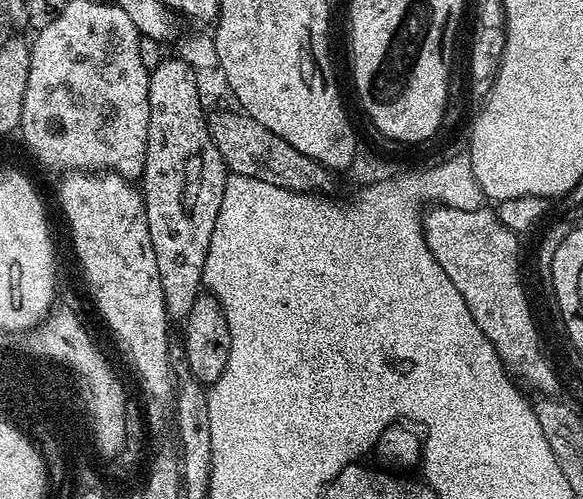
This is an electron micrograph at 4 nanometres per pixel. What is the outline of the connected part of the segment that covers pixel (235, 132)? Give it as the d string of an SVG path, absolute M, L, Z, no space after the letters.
M213 111L207 121L208 132L212 135L218 154L222 154L224 166L229 173L258 178L262 182L270 182L274 186L282 186L295 192L331 193L332 180L328 177L331 175L324 165L302 154L302 150L294 150L294 146L290 146L286 138L278 138L274 130L266 130L266 126L254 122L254 118L247 114L224 111Z

